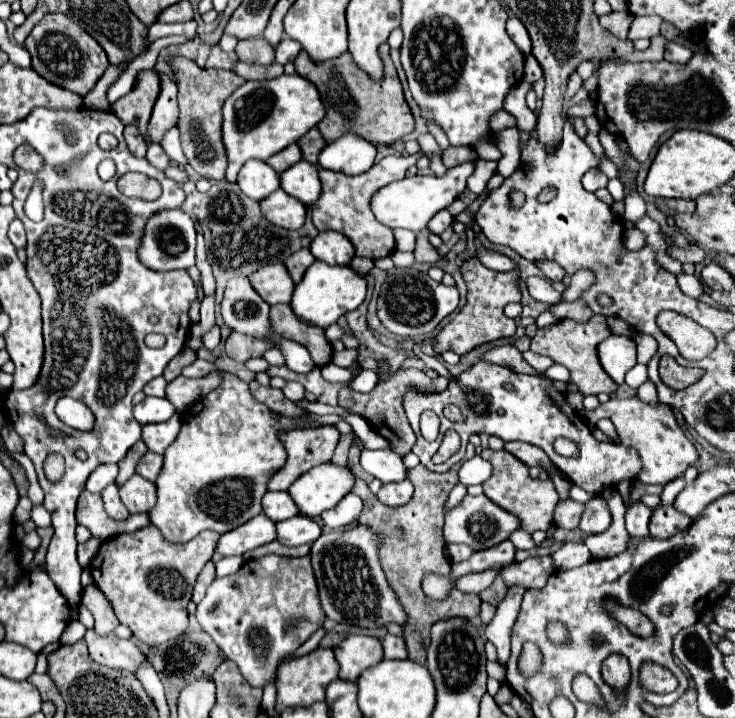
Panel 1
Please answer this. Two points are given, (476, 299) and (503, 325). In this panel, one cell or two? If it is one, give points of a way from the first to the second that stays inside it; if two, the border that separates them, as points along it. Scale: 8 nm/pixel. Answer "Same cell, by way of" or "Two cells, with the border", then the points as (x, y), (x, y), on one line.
Same cell, by way of (486, 320)

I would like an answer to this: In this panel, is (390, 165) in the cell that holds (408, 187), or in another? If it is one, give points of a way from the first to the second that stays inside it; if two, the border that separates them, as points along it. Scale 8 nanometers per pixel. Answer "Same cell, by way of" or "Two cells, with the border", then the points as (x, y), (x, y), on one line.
Two cells, with the border (393, 229), (381, 224), (373, 216), (370, 201), (373, 194), (380, 187), (387, 186), (391, 182), (396, 182), (396, 180), (402, 180), (406, 177)

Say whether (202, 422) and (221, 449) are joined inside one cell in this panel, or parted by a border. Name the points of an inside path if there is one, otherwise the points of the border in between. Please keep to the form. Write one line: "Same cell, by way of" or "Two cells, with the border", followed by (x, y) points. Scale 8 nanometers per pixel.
Same cell, by way of (216, 439)

